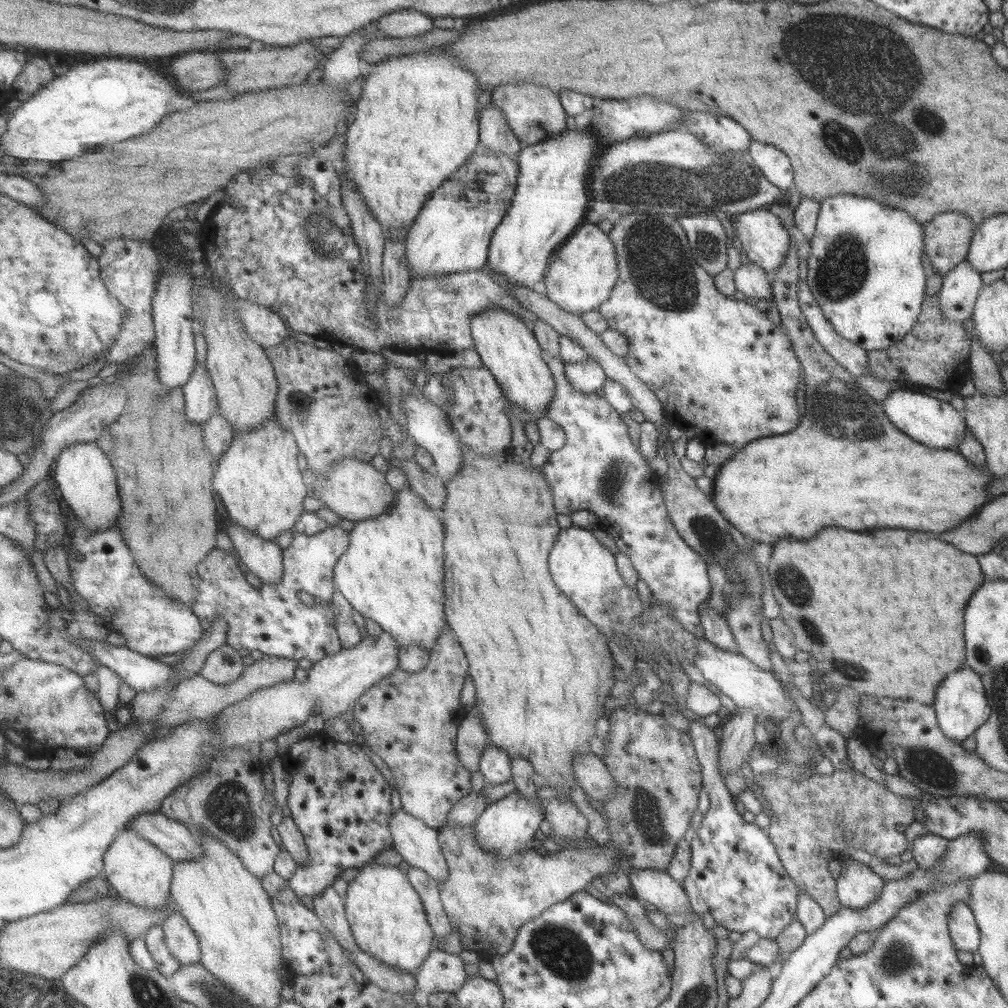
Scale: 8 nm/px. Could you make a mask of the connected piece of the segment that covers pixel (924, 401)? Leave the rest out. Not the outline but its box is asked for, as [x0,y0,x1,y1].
[880,390,967,450]

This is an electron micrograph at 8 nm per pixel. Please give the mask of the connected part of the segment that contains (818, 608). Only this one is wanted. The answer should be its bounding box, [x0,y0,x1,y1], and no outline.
[769,528,985,706]

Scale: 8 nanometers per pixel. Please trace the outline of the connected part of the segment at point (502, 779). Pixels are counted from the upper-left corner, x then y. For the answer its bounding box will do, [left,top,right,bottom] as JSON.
[481,745,514,786]

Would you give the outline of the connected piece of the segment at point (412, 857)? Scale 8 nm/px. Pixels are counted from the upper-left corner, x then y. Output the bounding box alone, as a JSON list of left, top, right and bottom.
[392,808,450,882]

